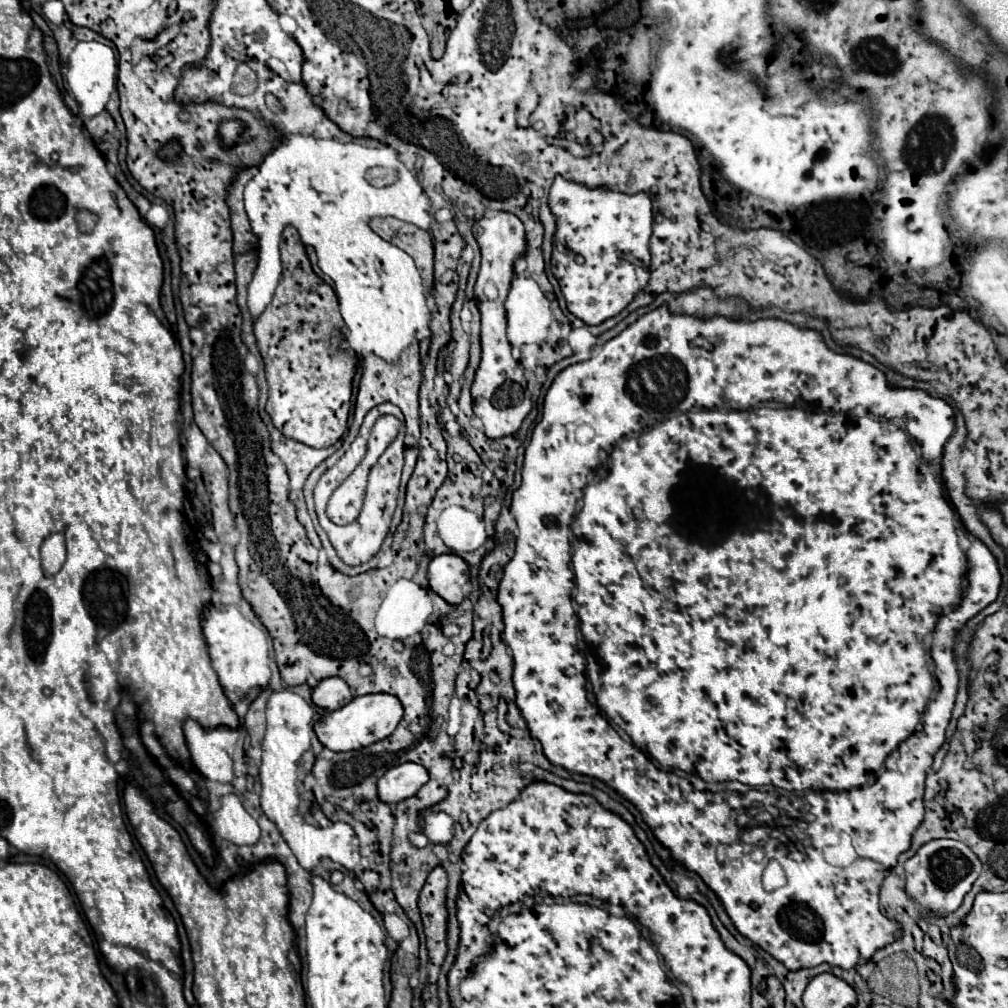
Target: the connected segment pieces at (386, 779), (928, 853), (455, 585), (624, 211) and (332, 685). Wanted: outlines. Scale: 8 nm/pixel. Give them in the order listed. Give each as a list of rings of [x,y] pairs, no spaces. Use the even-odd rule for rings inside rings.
[[[402,763],[390,767],[378,781],[378,797],[388,805],[396,805],[408,797],[414,797],[424,783],[428,783],[428,773],[418,763]]]
[[[932,839],[924,843],[914,857],[904,863],[906,869],[906,891],[924,909],[934,915],[956,911],[962,905],[964,895],[972,889],[972,883],[982,871],[982,863],[976,853],[958,839]]]
[[[446,553],[430,561],[428,581],[430,589],[438,593],[446,603],[460,605],[464,599],[462,589],[470,581],[470,567],[462,557]]]
[[[558,175],[550,189],[548,199],[550,211],[556,217],[556,237],[552,251],[552,273],[560,283],[562,295],[566,299],[566,307],[570,313],[580,317],[588,325],[600,325],[602,321],[618,315],[638,291],[642,291],[648,283],[648,267],[650,267],[650,251],[648,241],[652,235],[652,199],[648,193],[626,195],[620,191],[612,191],[610,187],[588,187],[584,183],[568,181]]]
[[[328,677],[328,679],[322,679],[314,691],[312,691],[312,701],[322,707],[322,709],[328,709],[328,711],[334,711],[334,709],[340,709],[344,707],[346,703],[350,703],[354,699],[350,687],[346,685],[344,679],[340,677]]]

